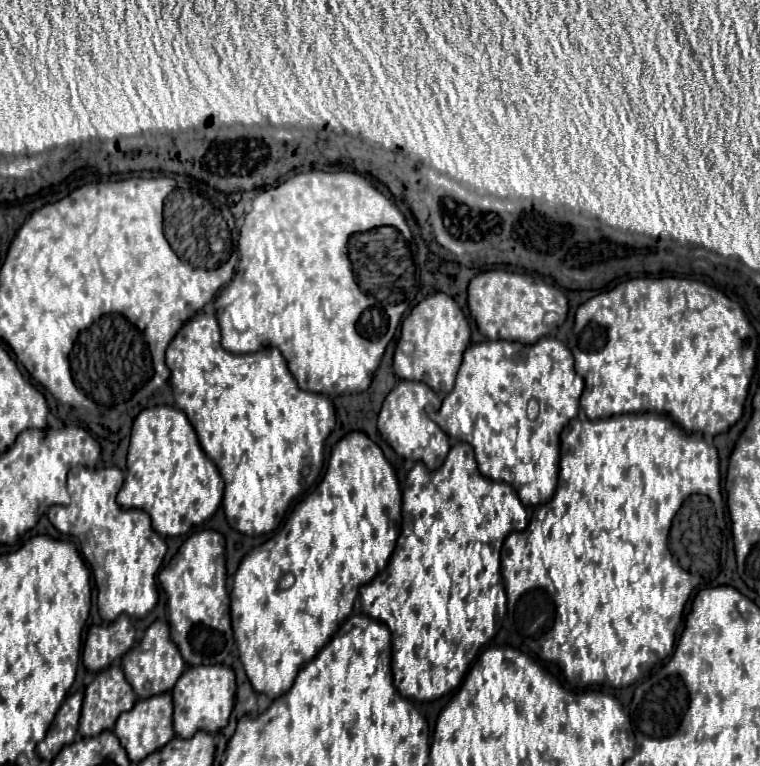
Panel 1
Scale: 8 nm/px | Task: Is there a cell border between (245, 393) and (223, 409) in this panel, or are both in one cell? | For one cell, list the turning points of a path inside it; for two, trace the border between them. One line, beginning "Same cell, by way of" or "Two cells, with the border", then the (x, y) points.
Same cell, by way of (232, 395)

